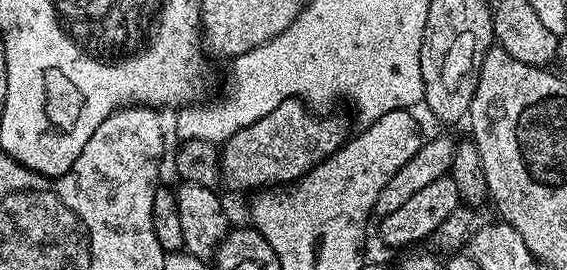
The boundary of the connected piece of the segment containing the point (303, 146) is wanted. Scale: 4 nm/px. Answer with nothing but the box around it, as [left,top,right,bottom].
[219,97,345,190]

